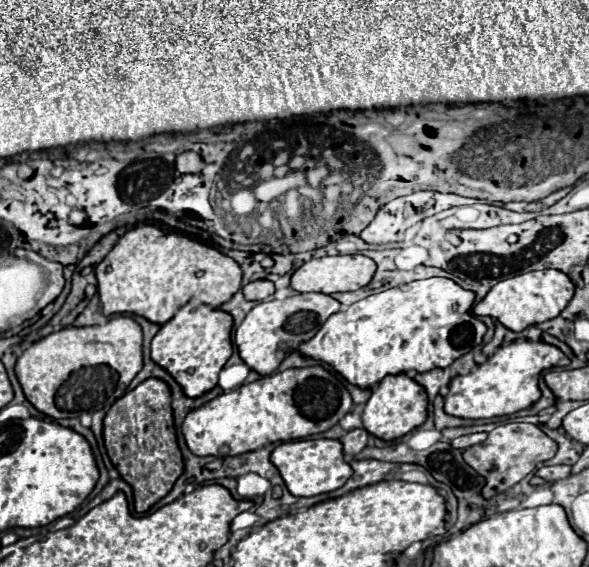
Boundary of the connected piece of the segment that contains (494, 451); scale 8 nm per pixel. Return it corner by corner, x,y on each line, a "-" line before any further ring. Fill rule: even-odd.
502,424
496,426
486,442
476,444
472,448
464,450
464,460
470,468
474,468
480,476
484,476
484,488
480,490
480,494
490,500
496,494
506,492
508,488
512,488
514,484
518,484
522,478
526,478
530,472
534,472
540,464
544,464
546,460
550,460
556,454
556,442
552,438
548,438
538,426
534,424

